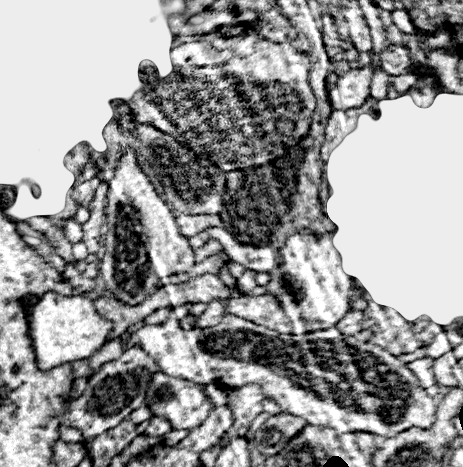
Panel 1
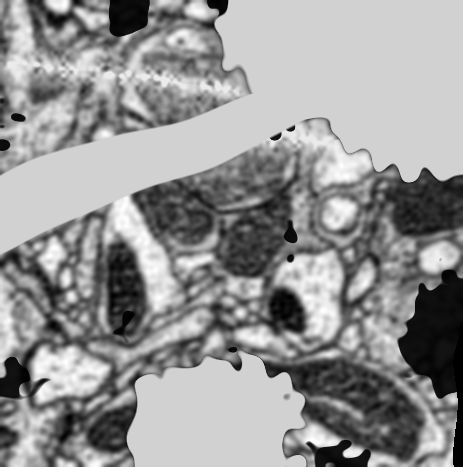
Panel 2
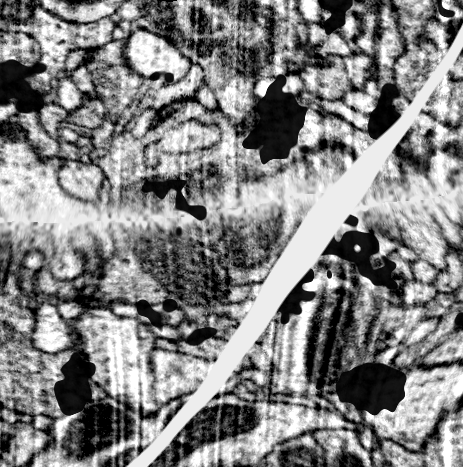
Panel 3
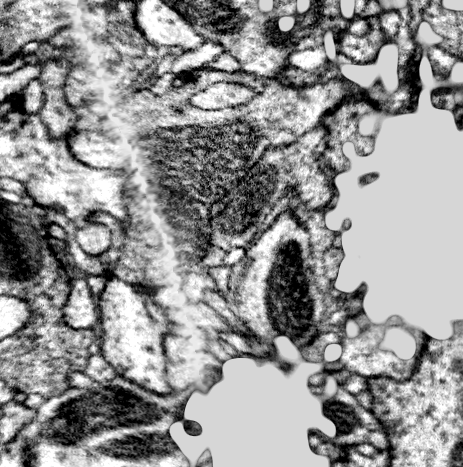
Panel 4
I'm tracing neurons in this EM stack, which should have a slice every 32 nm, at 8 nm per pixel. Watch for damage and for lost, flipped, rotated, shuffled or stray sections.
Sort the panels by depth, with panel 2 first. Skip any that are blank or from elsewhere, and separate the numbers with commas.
2, 1, 4, 3

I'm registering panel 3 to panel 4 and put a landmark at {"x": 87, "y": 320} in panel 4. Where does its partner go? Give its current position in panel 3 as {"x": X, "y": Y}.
{"x": 62, "y": 343}

